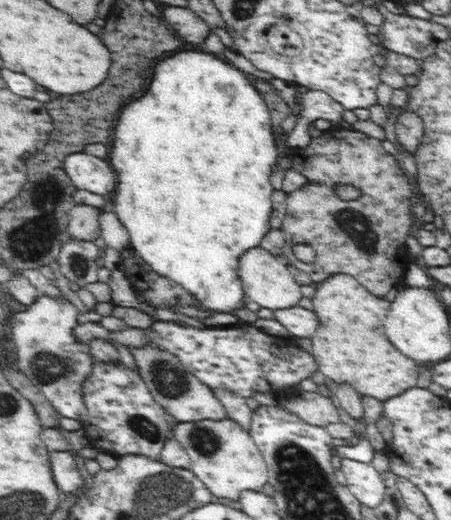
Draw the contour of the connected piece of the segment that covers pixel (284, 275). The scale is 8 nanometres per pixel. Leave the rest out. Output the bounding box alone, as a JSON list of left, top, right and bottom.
[237,246,303,310]

